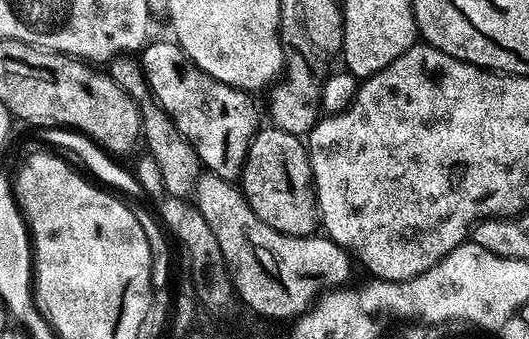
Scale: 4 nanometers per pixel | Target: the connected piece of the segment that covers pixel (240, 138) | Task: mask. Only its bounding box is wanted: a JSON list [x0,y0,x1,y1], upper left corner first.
[138,39,258,178]

